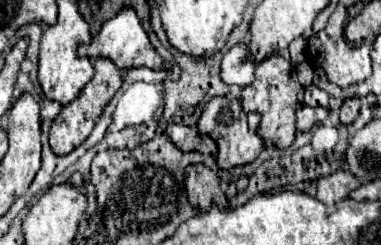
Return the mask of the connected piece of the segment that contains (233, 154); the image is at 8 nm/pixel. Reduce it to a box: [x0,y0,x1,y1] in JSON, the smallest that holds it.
[198,96,264,170]

